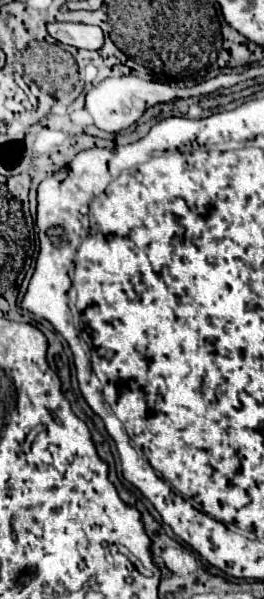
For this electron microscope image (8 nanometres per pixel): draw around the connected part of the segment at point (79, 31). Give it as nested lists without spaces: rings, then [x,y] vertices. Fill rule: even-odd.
[[[53,22],[53,24],[47,24],[47,32],[57,42],[73,46],[73,48],[99,50],[103,46],[103,30],[99,26],[73,24],[73,22]]]

